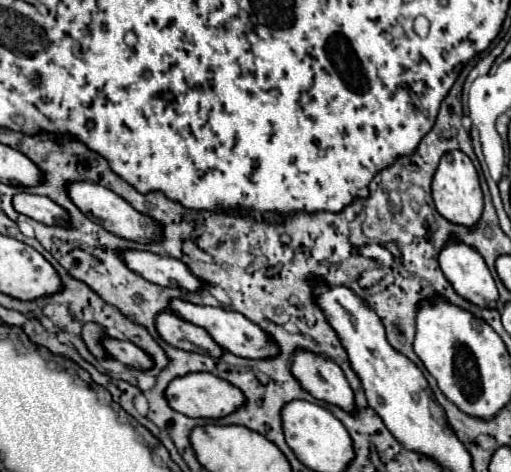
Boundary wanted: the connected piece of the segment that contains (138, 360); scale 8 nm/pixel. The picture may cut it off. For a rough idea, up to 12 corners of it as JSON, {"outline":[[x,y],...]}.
{"outline":[[107,337],[113,359],[135,369],[151,369],[151,355],[129,341]]}

